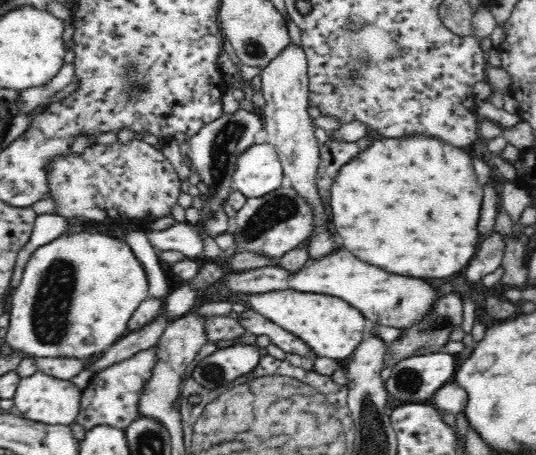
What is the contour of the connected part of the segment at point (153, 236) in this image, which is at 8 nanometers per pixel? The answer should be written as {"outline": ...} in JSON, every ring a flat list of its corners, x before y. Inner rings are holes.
{"outline":[[174,223,169,229,159,233,146,230,148,239,152,241,158,252,164,250,178,250,188,259,204,260,204,237,196,229,196,225,190,223]]}

